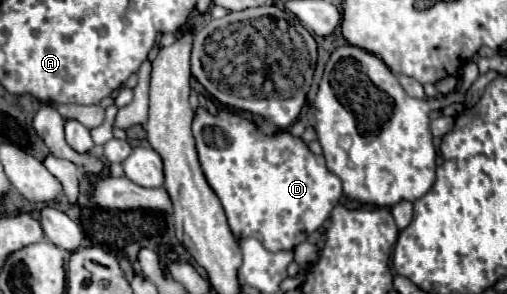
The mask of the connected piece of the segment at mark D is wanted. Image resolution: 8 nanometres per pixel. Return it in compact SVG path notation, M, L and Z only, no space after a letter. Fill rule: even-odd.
M197 109L193 119L193 137L205 179L217 193L233 235L255 237L267 251L293 249L295 245L299 245L303 237L307 239L309 233L317 231L323 225L323 221L329 217L331 209L343 195L341 179L327 169L325 157L313 155L307 145L301 139L293 137L289 131L279 131L269 137L263 135L251 121L233 111L223 109L217 115L211 115L205 109Z

